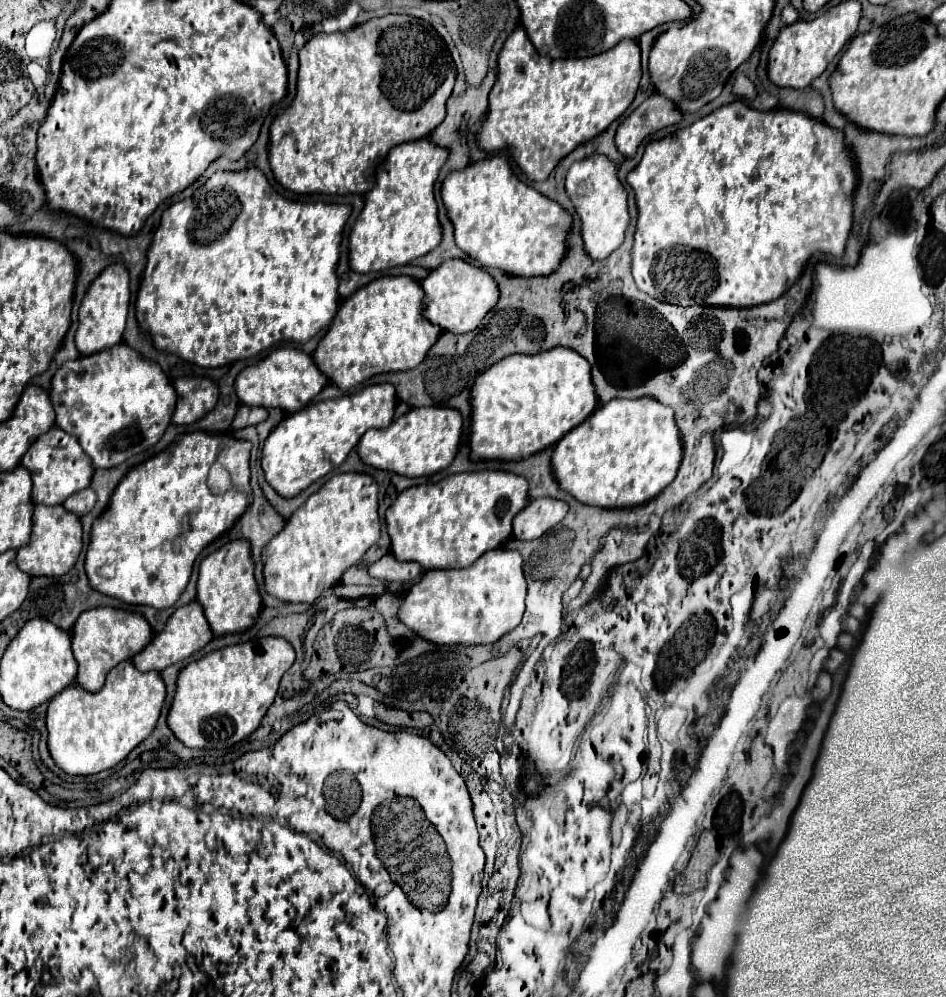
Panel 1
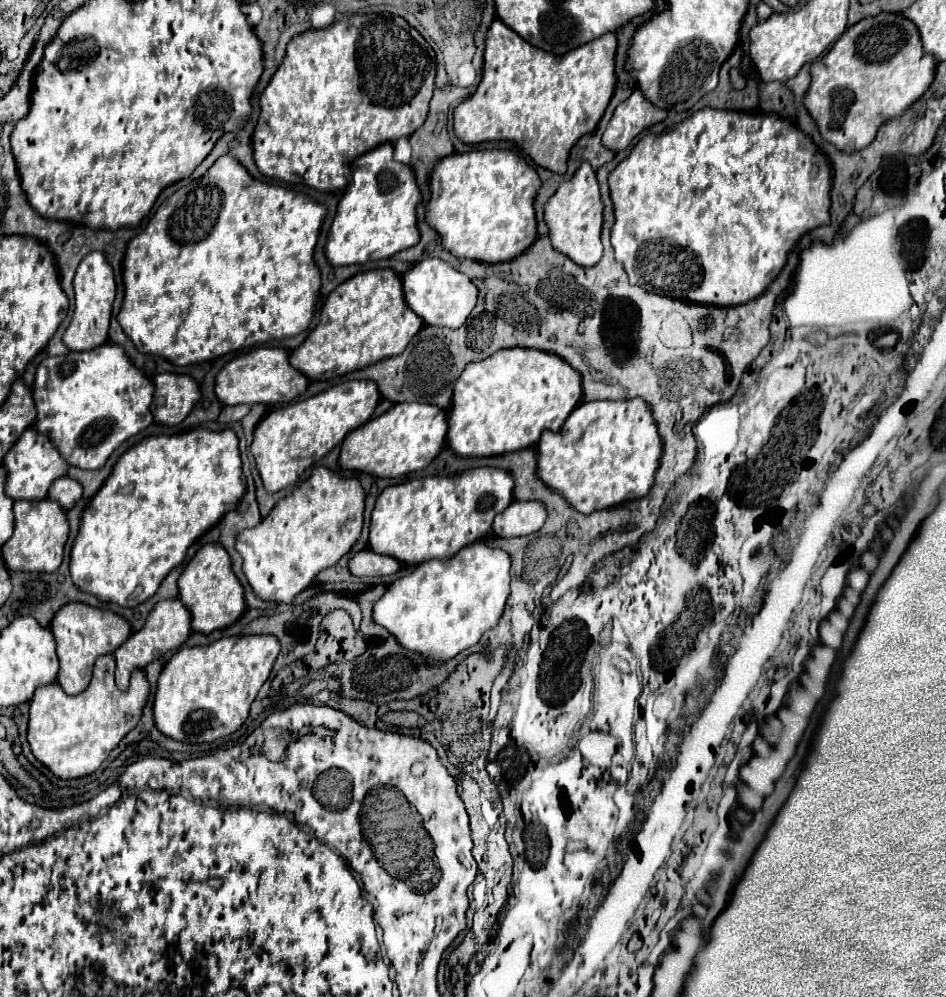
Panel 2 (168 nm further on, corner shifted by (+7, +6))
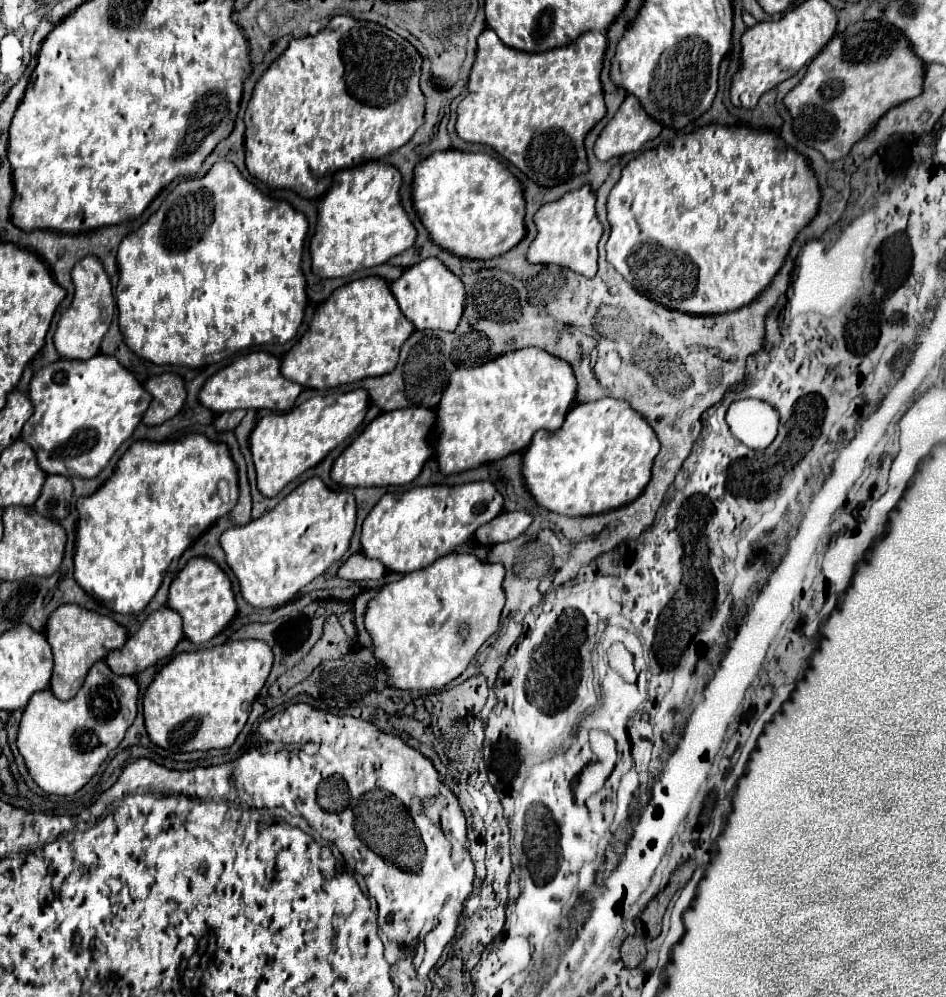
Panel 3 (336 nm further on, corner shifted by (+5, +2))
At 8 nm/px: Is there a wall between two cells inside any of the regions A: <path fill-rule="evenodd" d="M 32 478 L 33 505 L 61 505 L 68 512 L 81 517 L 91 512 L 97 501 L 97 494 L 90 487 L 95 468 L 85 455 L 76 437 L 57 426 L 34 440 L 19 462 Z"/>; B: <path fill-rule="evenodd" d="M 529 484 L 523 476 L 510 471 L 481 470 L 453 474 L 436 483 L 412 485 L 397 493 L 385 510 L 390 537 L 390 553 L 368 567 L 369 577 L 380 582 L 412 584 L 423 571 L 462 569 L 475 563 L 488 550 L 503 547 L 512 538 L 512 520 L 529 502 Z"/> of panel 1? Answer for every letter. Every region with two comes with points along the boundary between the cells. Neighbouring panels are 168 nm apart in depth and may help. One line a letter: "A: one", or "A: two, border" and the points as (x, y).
A: two, border (89, 487), (74, 491), (61, 505)
B: two, border (390, 553), (400, 560), (415, 561), (423, 570)

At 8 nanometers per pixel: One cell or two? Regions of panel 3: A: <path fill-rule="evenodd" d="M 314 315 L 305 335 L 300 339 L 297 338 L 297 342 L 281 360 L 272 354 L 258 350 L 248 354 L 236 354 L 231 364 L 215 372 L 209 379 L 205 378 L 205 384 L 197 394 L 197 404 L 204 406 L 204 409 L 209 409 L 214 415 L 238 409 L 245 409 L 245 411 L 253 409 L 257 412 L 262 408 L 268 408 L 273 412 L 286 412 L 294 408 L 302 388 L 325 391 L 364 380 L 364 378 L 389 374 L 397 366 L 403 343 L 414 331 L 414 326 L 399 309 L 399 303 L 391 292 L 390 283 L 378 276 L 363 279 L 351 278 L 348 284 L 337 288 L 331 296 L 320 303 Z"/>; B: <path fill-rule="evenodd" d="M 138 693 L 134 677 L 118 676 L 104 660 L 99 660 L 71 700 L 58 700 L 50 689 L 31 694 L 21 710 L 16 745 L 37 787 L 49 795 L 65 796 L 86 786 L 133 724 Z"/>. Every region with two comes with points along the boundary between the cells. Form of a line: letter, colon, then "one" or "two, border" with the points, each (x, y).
A: two, border (281, 360), (279, 362), (280, 373), (302, 387)
B: one

